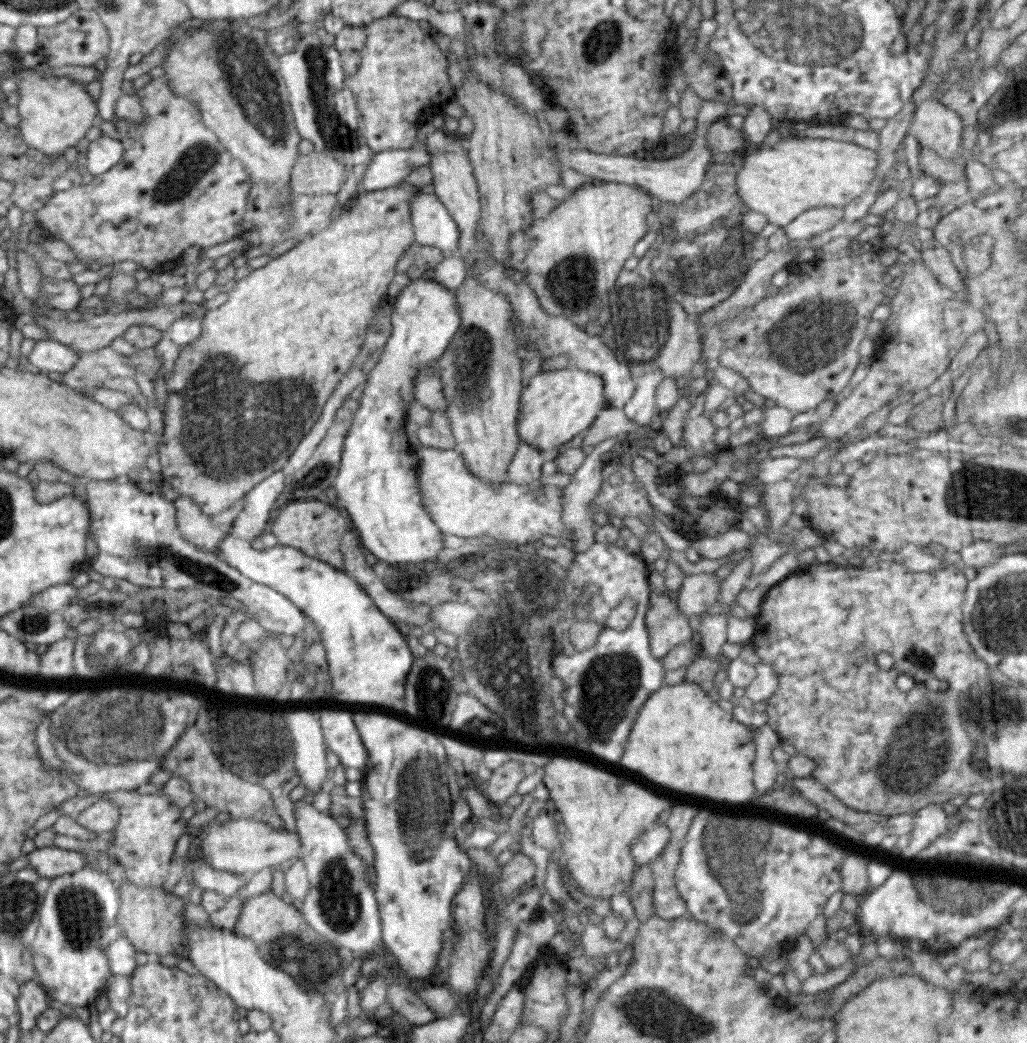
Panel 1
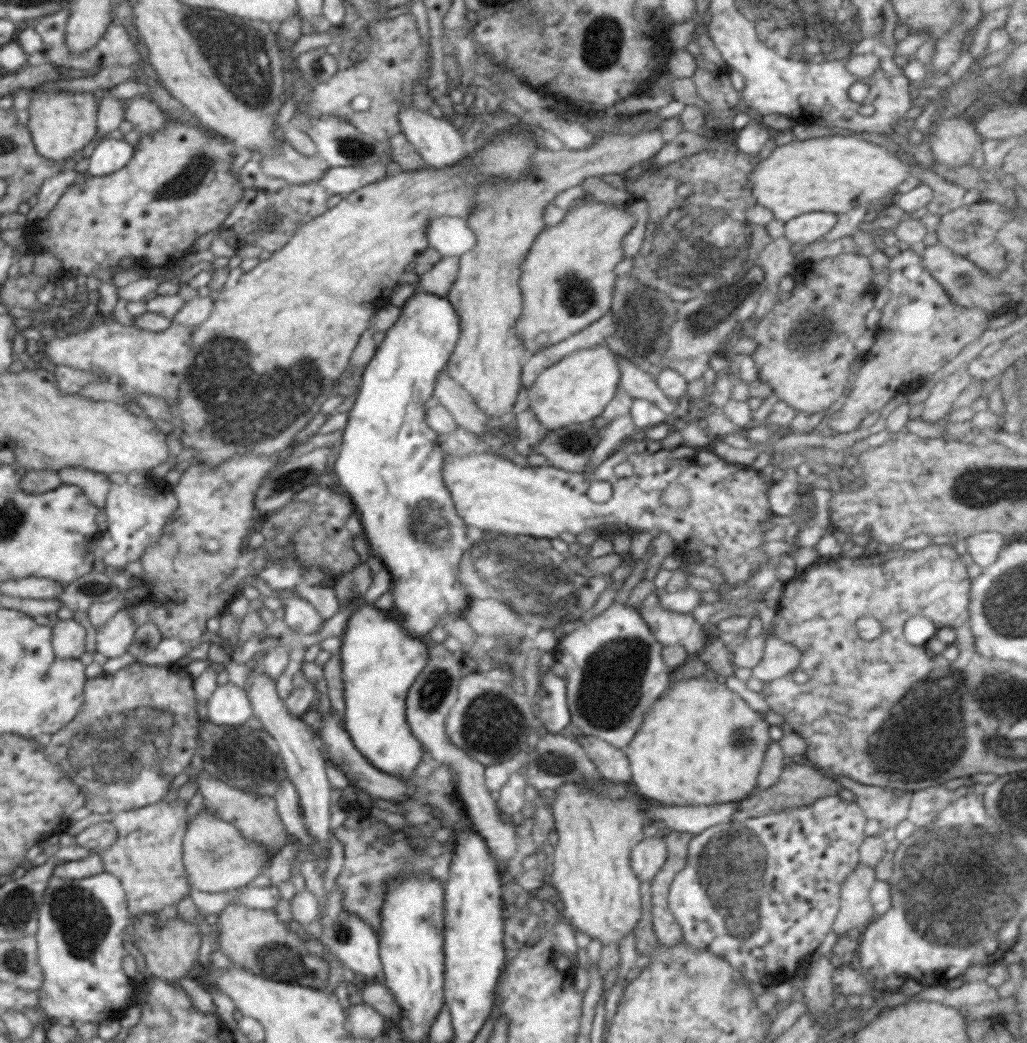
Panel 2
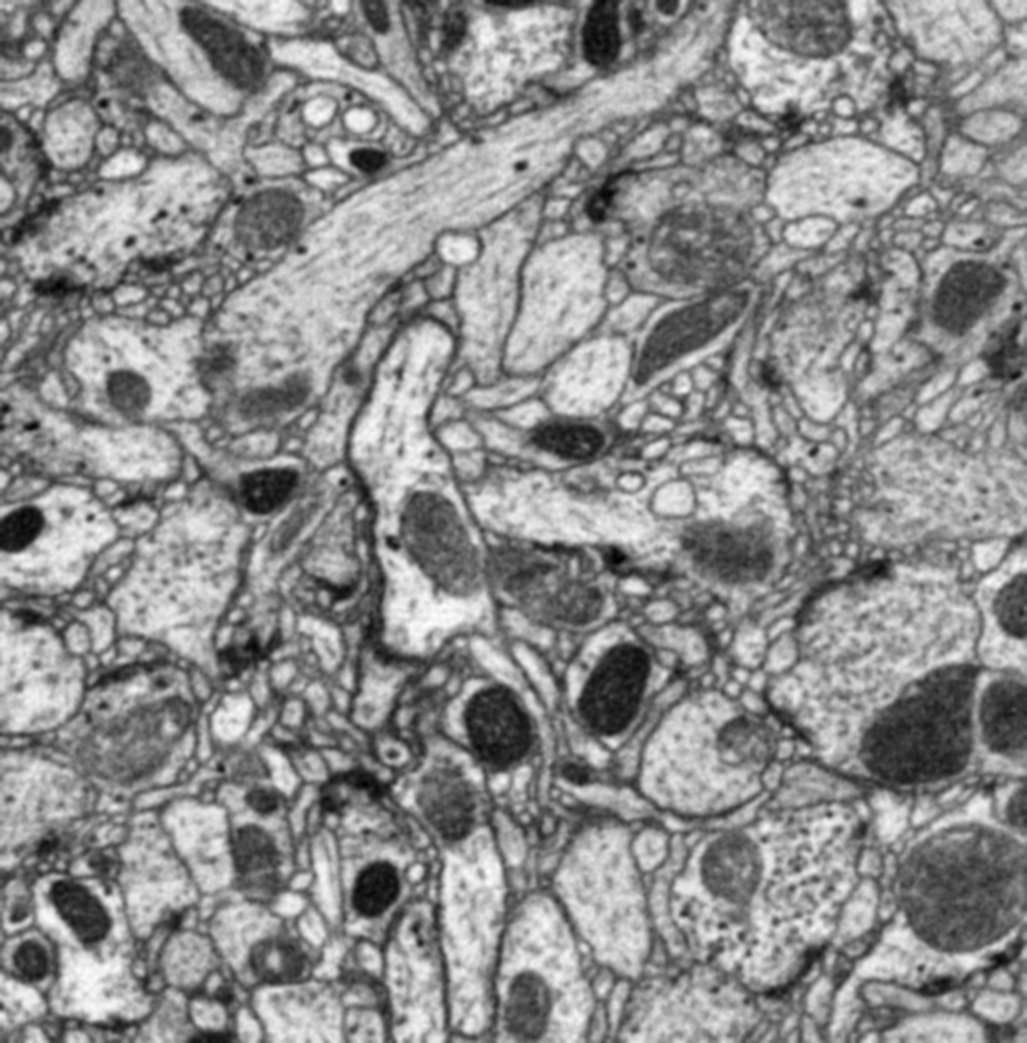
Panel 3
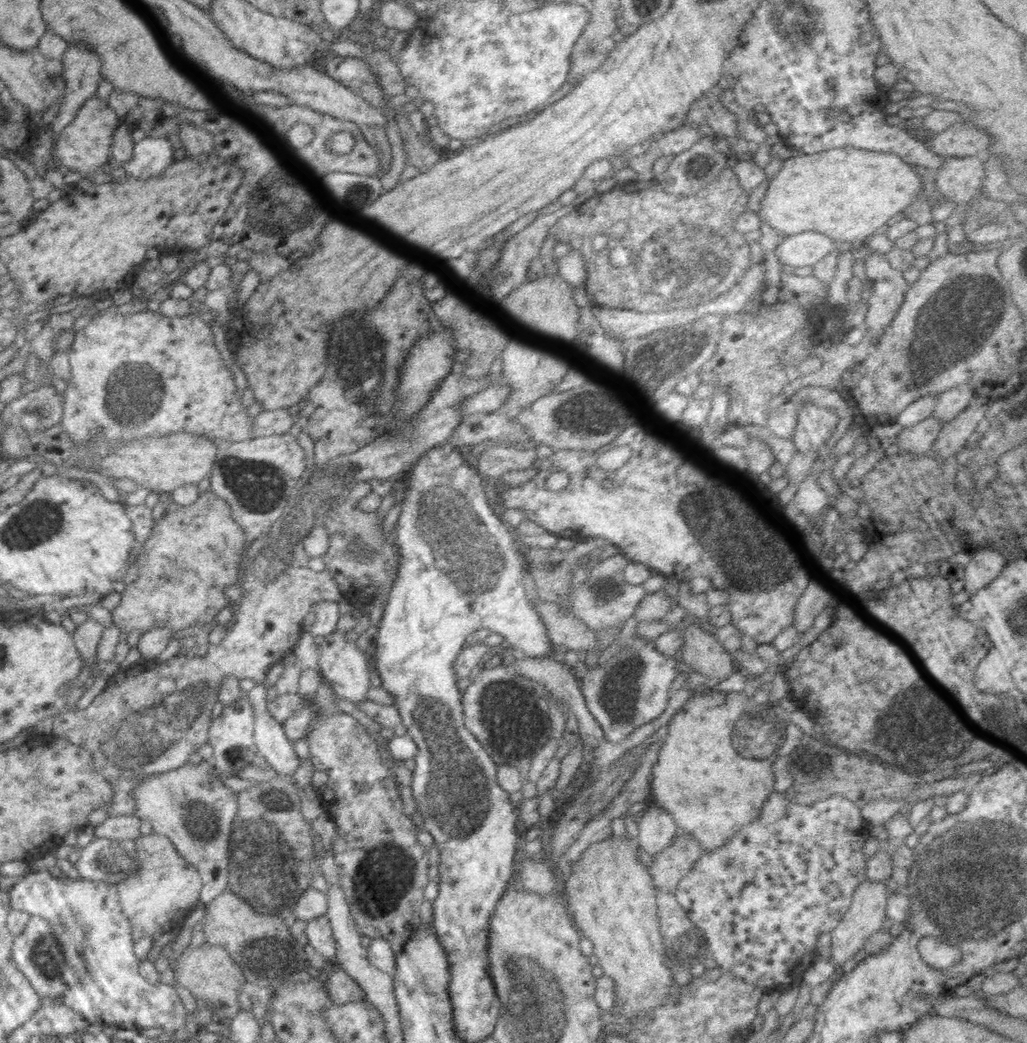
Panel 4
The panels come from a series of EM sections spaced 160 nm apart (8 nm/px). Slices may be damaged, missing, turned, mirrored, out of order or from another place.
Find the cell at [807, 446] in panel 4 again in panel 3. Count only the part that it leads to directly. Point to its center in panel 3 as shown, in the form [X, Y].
[805, 348]

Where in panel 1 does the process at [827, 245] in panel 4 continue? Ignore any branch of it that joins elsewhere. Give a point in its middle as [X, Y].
[815, 221]

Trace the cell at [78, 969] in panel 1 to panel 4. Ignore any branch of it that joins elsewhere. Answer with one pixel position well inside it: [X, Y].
[113, 993]

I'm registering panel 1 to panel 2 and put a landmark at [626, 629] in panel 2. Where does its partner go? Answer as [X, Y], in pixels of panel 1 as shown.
[623, 643]

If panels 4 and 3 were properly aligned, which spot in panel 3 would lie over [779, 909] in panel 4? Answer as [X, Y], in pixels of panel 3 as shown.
[772, 917]

